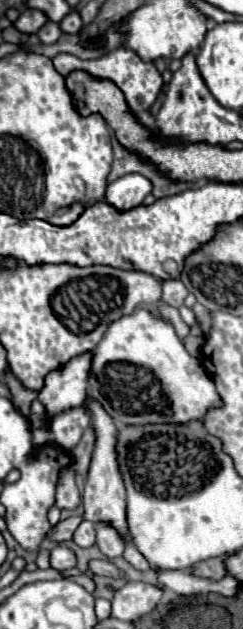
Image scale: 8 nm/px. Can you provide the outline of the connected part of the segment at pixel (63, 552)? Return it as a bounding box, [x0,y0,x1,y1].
[51,545,75,571]

